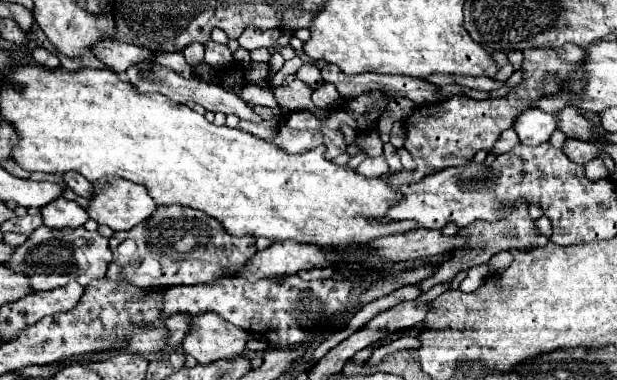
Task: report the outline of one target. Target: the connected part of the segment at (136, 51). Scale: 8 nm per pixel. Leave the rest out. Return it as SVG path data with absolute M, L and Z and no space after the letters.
M105 39L99 41L93 47L93 55L97 59L101 59L109 69L123 73L133 65L139 65L141 61L147 61L153 57L153 53L145 47L137 47L137 45L129 45L129 43L119 43L115 39Z

